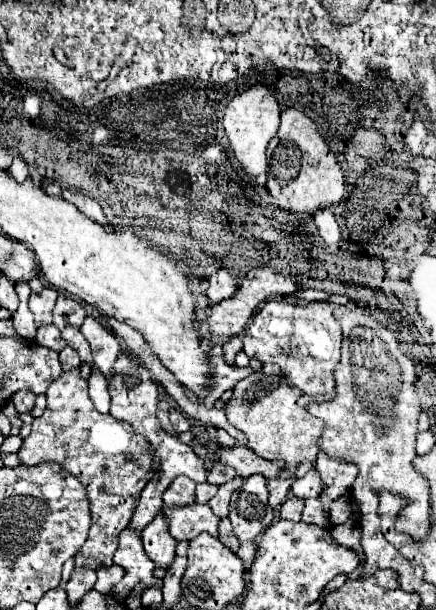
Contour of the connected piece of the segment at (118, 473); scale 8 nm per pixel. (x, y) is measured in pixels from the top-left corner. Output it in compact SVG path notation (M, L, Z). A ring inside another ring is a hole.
M80 369L64 371L56 377L56 381L48 385L46 397L48 405L42 417L34 419L32 433L24 439L24 445L18 451L20 463L36 465L36 461L56 461L82 481L90 499L92 527L74 561L76 567L110 567L114 551L118 549L118 535L128 527L144 485L154 477L154 451L144 435L138 435L128 423L96 411L88 397L88 385L86 379L82 379Z

